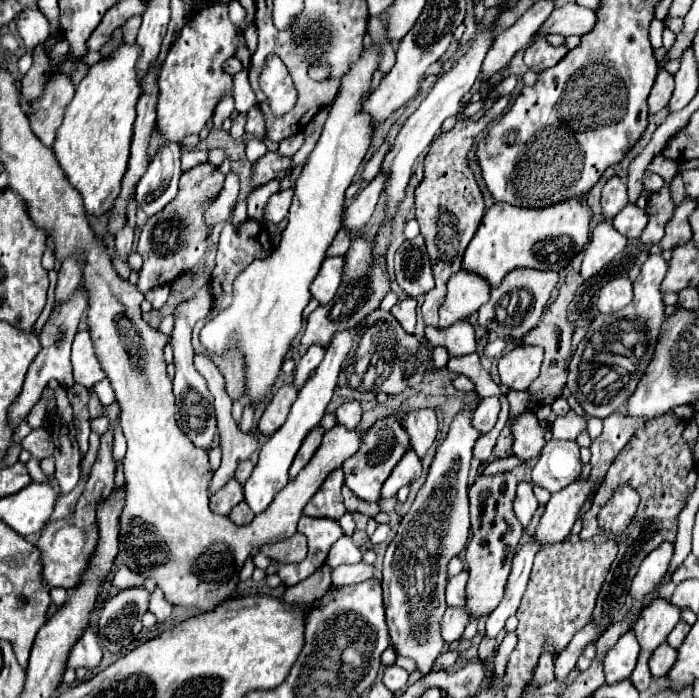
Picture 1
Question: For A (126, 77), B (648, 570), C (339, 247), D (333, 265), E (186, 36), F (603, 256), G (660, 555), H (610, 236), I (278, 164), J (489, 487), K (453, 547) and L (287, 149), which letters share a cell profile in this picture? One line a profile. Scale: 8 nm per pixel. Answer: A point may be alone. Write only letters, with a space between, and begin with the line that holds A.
A
B G
C
D
E
F H
I
J
K
L

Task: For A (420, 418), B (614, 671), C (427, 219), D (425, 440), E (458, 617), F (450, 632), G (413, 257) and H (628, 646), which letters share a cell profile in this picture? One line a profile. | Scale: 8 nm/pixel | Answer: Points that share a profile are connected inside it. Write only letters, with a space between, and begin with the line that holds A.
A D
B H
C
E F
G

